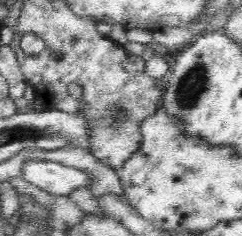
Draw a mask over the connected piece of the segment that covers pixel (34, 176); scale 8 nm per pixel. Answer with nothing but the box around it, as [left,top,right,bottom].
[20,160,89,196]

